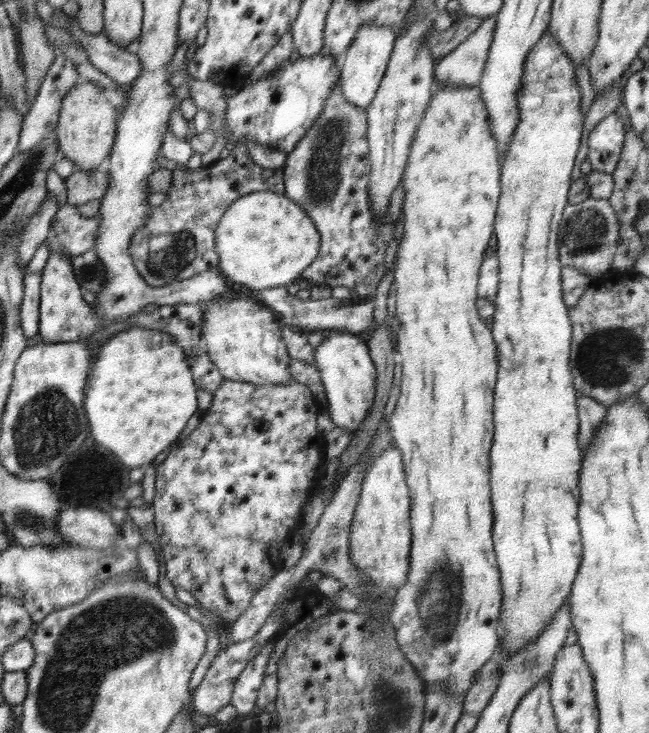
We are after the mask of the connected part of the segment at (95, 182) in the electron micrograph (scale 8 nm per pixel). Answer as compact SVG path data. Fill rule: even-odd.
M105 168L85 171L80 169L64 179L66 184L67 203L81 205L90 200L100 200L108 192L110 173Z

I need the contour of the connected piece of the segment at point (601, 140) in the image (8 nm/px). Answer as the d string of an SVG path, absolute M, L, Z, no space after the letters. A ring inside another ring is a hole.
M612 113L590 131L587 159L594 171L609 175L614 172L624 147L626 125L622 114Z

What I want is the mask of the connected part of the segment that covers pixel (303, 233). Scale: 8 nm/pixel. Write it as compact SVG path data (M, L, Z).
M260 191L241 196L235 200L220 219L215 230L214 248L218 253L218 269L235 283L236 287L246 285L250 290L265 290L287 286L308 268L318 256L321 236L307 212L285 194Z

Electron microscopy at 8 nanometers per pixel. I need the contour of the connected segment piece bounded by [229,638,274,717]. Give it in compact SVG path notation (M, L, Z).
M274 638L270 639L260 653L248 662L236 679L229 703L234 706L240 717L251 716L256 706L257 692L261 687L272 648L274 648Z

